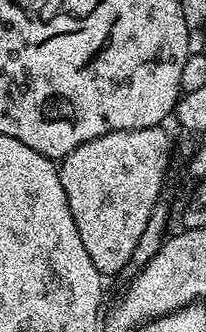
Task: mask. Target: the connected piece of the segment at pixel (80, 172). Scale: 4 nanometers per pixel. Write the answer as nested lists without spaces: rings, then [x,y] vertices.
[[[160,126],[110,132],[77,146],[77,150],[64,156],[58,165],[61,186],[65,190],[73,222],[77,222],[77,234],[81,234],[81,243],[85,245],[93,266],[97,266],[104,277],[111,278],[114,272],[130,265],[131,255],[148,225],[153,206],[164,195],[163,179],[171,164],[171,136],[165,129],[166,127]]]

